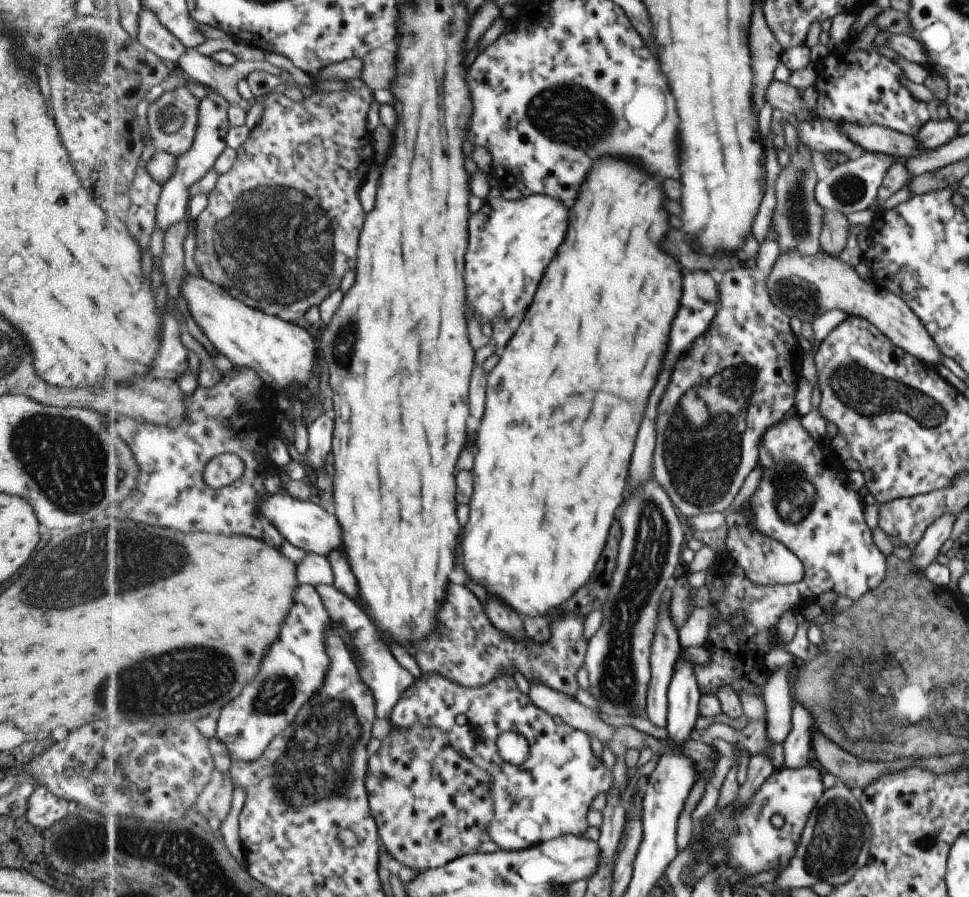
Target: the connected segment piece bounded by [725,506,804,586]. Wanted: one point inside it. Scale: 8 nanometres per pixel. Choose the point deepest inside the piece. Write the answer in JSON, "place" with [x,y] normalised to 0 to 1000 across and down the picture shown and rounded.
{"place":[791,624]}

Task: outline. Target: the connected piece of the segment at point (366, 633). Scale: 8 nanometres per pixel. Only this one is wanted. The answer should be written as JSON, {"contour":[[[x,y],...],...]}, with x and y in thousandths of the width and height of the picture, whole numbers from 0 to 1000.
{"contour":[[[338,651],[327,652],[326,656],[329,659],[329,662],[332,664],[341,686],[345,689],[345,696],[353,693],[358,701],[358,705],[362,707],[364,711],[364,720],[368,725],[368,747],[370,747],[370,754],[375,756],[375,760],[385,769],[385,776],[387,776],[387,796],[389,796],[390,802],[404,802],[404,796],[410,786],[410,783],[414,780],[416,771],[426,760],[426,751],[422,747],[418,747],[410,734],[406,731],[406,727],[401,725],[401,718],[393,711],[391,702],[387,700],[385,691],[362,669],[358,667],[354,660],[350,660],[346,653]]]}

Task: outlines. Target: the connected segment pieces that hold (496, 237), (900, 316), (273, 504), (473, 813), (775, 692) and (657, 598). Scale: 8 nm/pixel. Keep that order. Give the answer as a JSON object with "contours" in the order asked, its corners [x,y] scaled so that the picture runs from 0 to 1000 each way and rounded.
{"contours":[[[[551,216],[540,219],[536,223],[525,223],[517,219],[498,225],[494,239],[486,241],[486,276],[482,281],[482,337],[488,348],[493,348],[498,363],[507,363],[512,352],[527,357],[529,352],[540,350],[548,341],[562,299],[575,285],[579,272],[585,265],[585,256],[587,234],[583,227],[571,220]]],[[[820,278],[804,282],[793,308],[793,322],[796,337],[814,355],[818,352],[827,360],[837,359],[843,352],[843,339],[847,350],[864,344],[873,352],[880,351],[898,358],[922,384],[940,397],[957,405],[971,407],[970,390],[951,358],[940,348],[939,340],[924,327],[917,328],[917,324],[907,321],[901,323],[899,317],[889,312],[878,295],[865,285],[861,287],[849,281],[837,285]]],[[[292,533],[292,548],[290,551],[272,554],[268,561],[268,572],[276,576],[304,609],[318,616],[340,620],[344,613],[354,613],[354,586],[350,584],[348,575],[333,566],[332,562],[312,559],[300,553],[294,544],[295,534]]],[[[434,805],[424,812],[407,809],[393,828],[382,846],[378,878],[394,940],[406,957],[415,965],[437,973],[460,967],[482,952],[492,951],[492,945],[503,935],[505,921],[511,912],[511,894],[507,887],[509,865],[476,843],[476,838],[465,832],[463,821],[451,809],[439,809]]],[[[804,742],[796,748],[789,763],[786,779],[792,789],[793,818],[796,829],[806,828],[815,814],[815,797],[818,787],[814,744]]],[[[673,531],[673,535],[665,538],[653,548],[653,555],[645,564],[645,573],[641,577],[643,584],[643,602],[638,618],[638,632],[635,637],[633,656],[628,669],[620,678],[621,696],[618,702],[608,712],[604,745],[607,749],[608,774],[616,781],[619,794],[624,798],[659,798],[668,792],[674,742],[672,731],[675,730],[675,713],[679,698],[679,680],[688,667],[695,653],[695,640],[701,633],[704,613],[707,610],[705,584],[699,575],[698,564],[688,547]]]]}

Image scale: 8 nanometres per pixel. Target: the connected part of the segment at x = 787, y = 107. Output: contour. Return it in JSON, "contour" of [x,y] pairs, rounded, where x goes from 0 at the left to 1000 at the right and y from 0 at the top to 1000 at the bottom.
{"contour":[[[797,88],[791,105],[792,115],[796,116],[796,120],[803,120],[809,129],[819,127],[825,135],[835,130],[840,132],[840,126],[827,118],[826,105],[822,105],[821,100],[812,93]]]}

